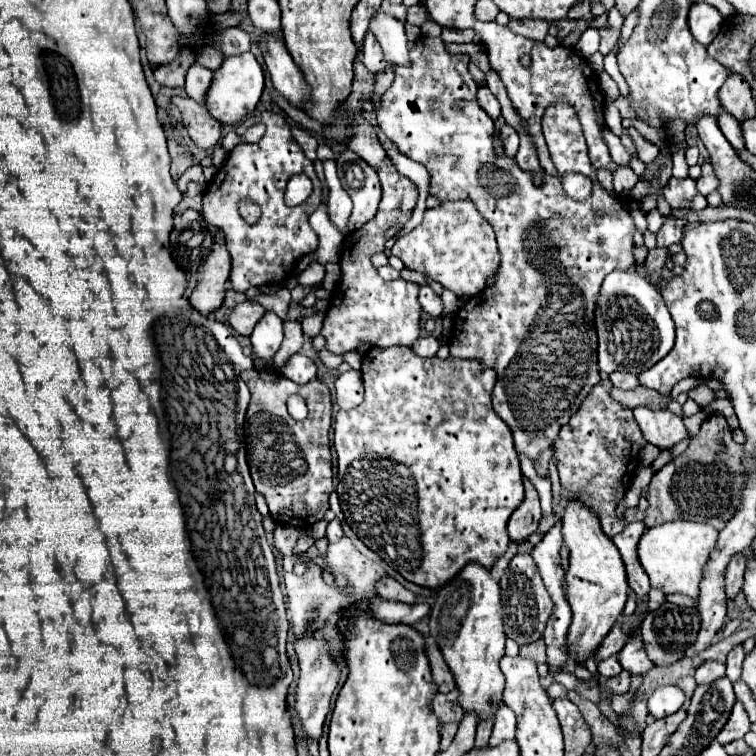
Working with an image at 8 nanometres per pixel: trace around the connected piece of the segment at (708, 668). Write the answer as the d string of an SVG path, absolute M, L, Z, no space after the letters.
M705 661L703 665L697 667L695 671L695 681L699 685L711 685L713 681L721 679L725 675L725 665L717 663L717 661Z

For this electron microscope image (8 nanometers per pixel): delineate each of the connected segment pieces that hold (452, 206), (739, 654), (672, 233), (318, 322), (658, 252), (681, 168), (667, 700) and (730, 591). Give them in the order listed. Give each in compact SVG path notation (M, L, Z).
M471 199L445 201L439 207L427 209L421 225L399 237L391 253L399 257L407 269L439 281L445 289L463 299L475 297L479 291L483 291L483 287L487 287L487 279L499 269L495 231L481 217Z
M737 645L729 657L727 657L727 677L731 679L731 683L735 683L737 679L741 679L741 665L743 665L743 659L745 659L745 653L743 653L743 647Z
M667 217L661 231L657 233L657 243L659 247L669 247L673 243L681 243L681 237L683 237L683 225L687 221L683 219L677 219L677 217Z
M315 311L313 315L305 317L305 319L301 321L301 325L303 325L303 333L305 333L305 335L315 337L315 335L319 335L319 331L321 331L321 325L323 325L323 315L321 315L319 311Z
M668 248L650 249L647 255L647 269L649 269L650 281L654 285L658 285L662 279L662 269L668 257Z
M679 151L673 155L673 177L687 177L689 165L685 163L685 153Z
M659 687L653 691L653 695L649 697L647 701L647 707L649 707L649 713L659 719L659 717L667 717L675 711L679 711L679 707L683 705L685 701L685 695L679 687Z
M737 553L737 555L731 557L731 561L727 565L727 571L725 571L725 593L727 593L727 597L733 599L741 591L745 567L747 567L745 553Z

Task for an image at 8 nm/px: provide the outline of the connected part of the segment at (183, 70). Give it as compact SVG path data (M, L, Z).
M181 49L177 53L177 57L165 65L165 67L159 67L155 71L155 79L161 87L183 87L185 85L185 75L187 75L187 69L195 63L195 55L191 53L191 49Z

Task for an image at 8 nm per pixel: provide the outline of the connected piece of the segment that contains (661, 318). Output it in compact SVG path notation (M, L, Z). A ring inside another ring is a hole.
M635 267L633 271L613 271L603 281L601 293L599 293L599 309L595 311L595 327L599 335L599 367L605 373L623 371L623 373L643 373L649 367L653 367L657 361L661 361L673 347L675 341L675 325L667 311L667 305L663 303L663 297L659 291L637 275Z

